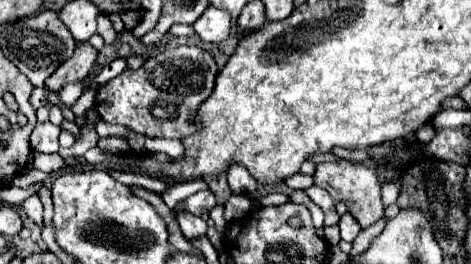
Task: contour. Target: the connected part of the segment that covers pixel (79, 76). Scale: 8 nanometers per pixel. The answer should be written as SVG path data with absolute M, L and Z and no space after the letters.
M78 42L74 54L70 60L66 60L48 80L46 80L46 88L52 90L52 92L60 92L64 86L68 84L76 84L76 82L82 82L90 70L92 70L92 64L96 60L96 50L90 46L90 44L82 44Z

